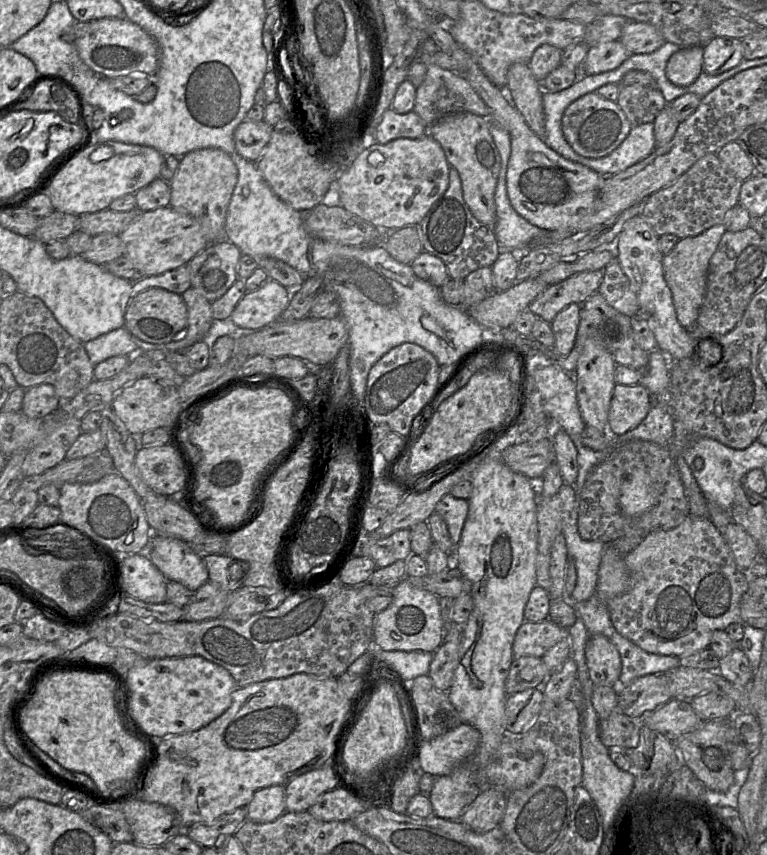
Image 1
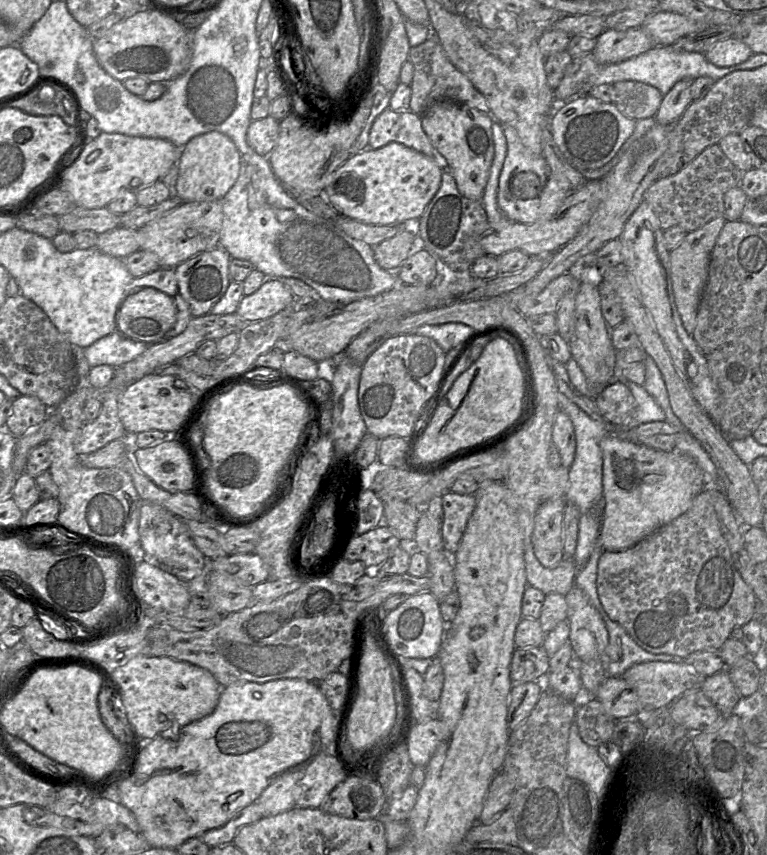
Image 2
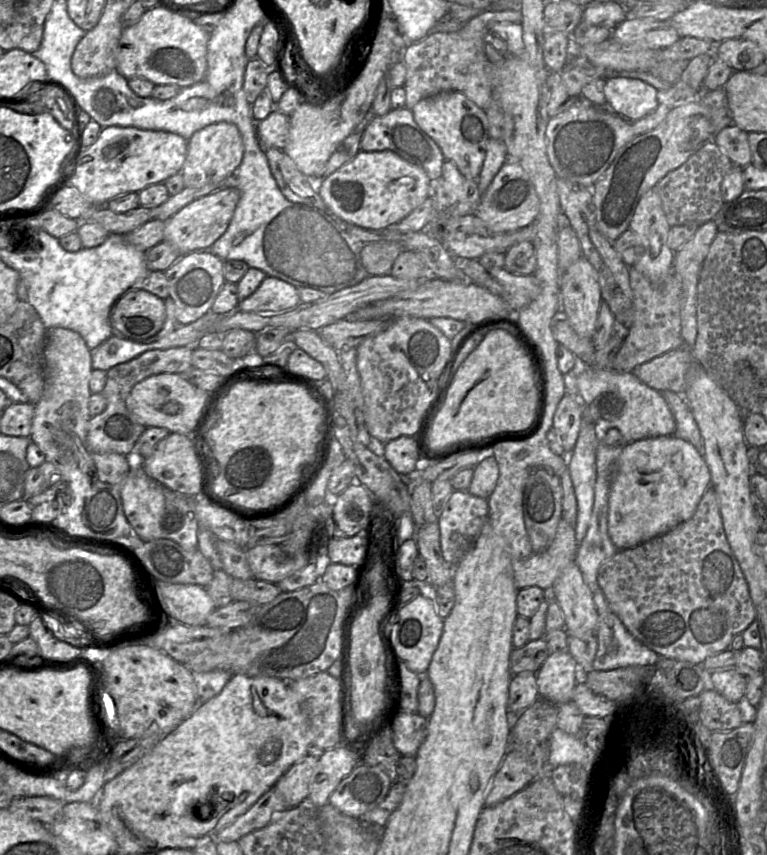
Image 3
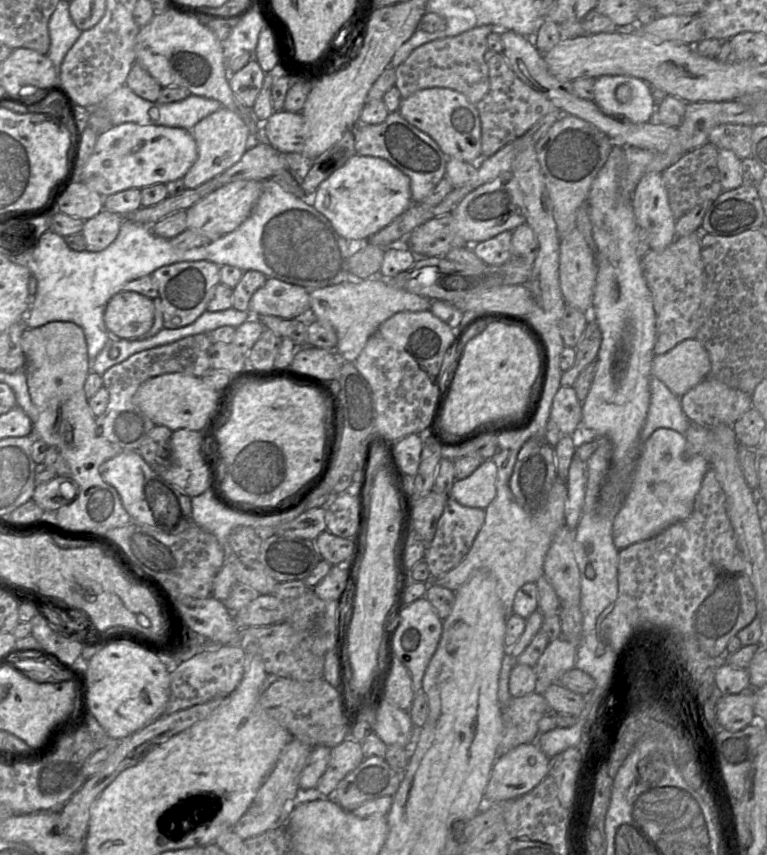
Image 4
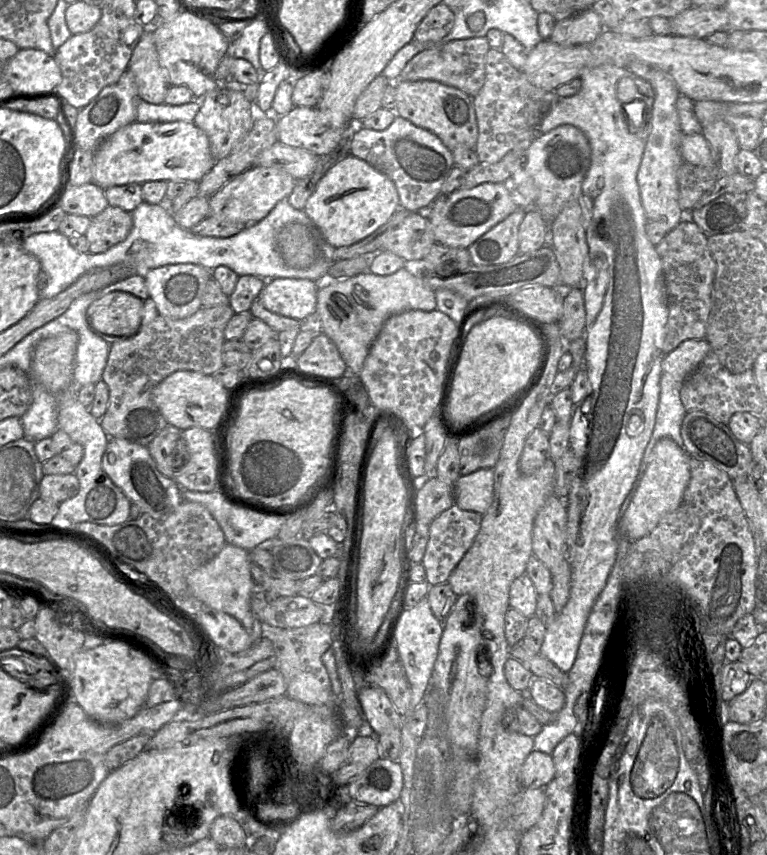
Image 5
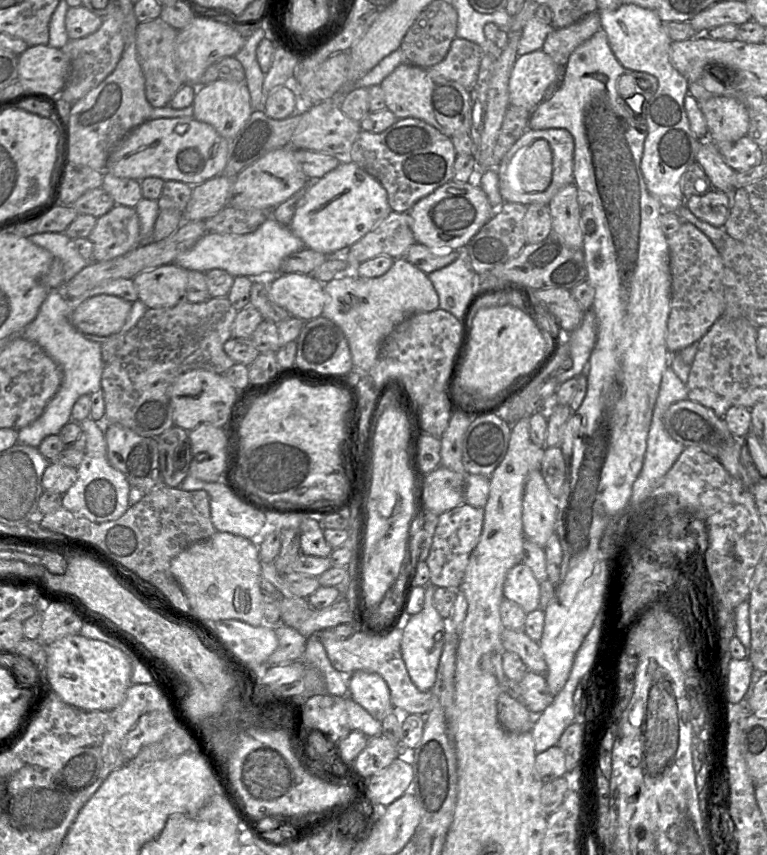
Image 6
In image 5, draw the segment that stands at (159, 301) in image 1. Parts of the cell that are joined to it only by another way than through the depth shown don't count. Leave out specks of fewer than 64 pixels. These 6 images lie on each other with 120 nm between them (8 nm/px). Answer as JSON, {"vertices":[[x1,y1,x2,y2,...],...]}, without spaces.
{"vertices":[[125,291,103,294,87,309,87,319,94,332,114,337,130,337,142,326,144,301]]}

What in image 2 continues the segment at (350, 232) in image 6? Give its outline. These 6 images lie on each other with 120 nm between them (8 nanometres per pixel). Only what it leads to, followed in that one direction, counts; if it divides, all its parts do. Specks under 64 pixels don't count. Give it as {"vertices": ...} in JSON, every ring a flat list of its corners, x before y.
{"vertices":[[397,142,351,156,331,176,324,196,341,215,370,225,419,220,441,185,442,168,430,156]]}

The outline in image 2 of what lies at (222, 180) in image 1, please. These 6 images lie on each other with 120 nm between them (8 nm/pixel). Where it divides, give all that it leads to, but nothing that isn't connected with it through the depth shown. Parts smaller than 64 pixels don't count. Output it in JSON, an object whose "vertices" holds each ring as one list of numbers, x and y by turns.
{"vertices":[[211,131,193,137,181,148,179,175,173,194,182,202,222,200,240,173,240,154,225,134]]}

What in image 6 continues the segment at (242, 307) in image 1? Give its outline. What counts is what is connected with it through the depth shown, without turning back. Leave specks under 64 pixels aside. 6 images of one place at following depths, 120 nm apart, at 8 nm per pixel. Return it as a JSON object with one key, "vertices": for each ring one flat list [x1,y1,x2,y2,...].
{"vertices":[[278,274,268,284,268,295,272,302,305,322,321,316,326,302,324,284,313,274]]}

